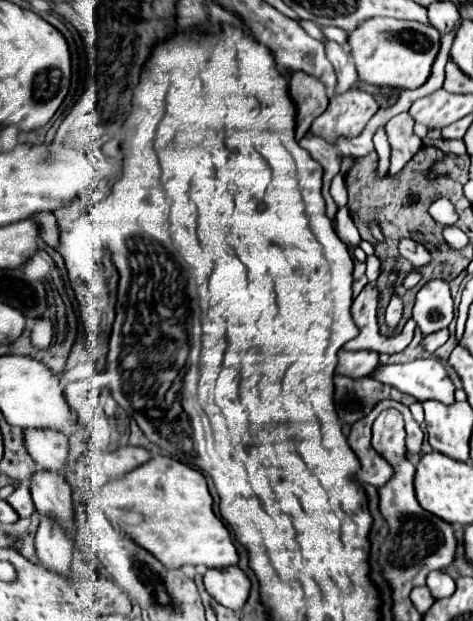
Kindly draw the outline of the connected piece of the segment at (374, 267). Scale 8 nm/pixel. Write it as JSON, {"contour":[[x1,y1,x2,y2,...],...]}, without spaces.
{"contour":[[370,255,370,257,366,259,366,265,368,265,368,269,366,269,368,281,376,281,378,275,380,275,380,259,378,259,376,255]]}

